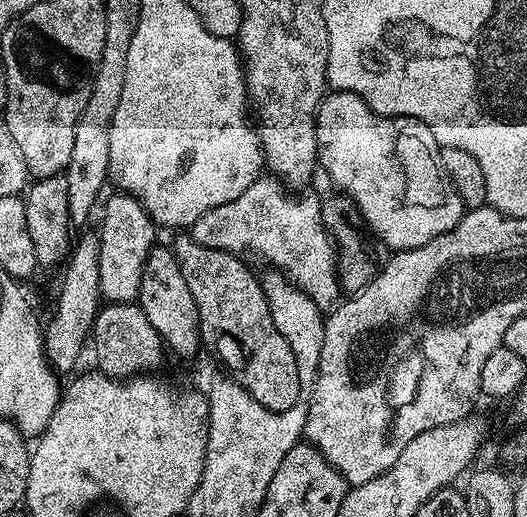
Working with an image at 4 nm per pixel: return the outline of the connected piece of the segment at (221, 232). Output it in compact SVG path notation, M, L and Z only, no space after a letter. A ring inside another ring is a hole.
M259 176L236 200L204 212L204 216L189 227L189 237L204 248L226 250L229 254L242 256L247 250L263 258L270 265L267 267L285 274L318 307L333 307L340 298L334 242L322 223L319 195L306 193L310 192L291 192L273 176Z

